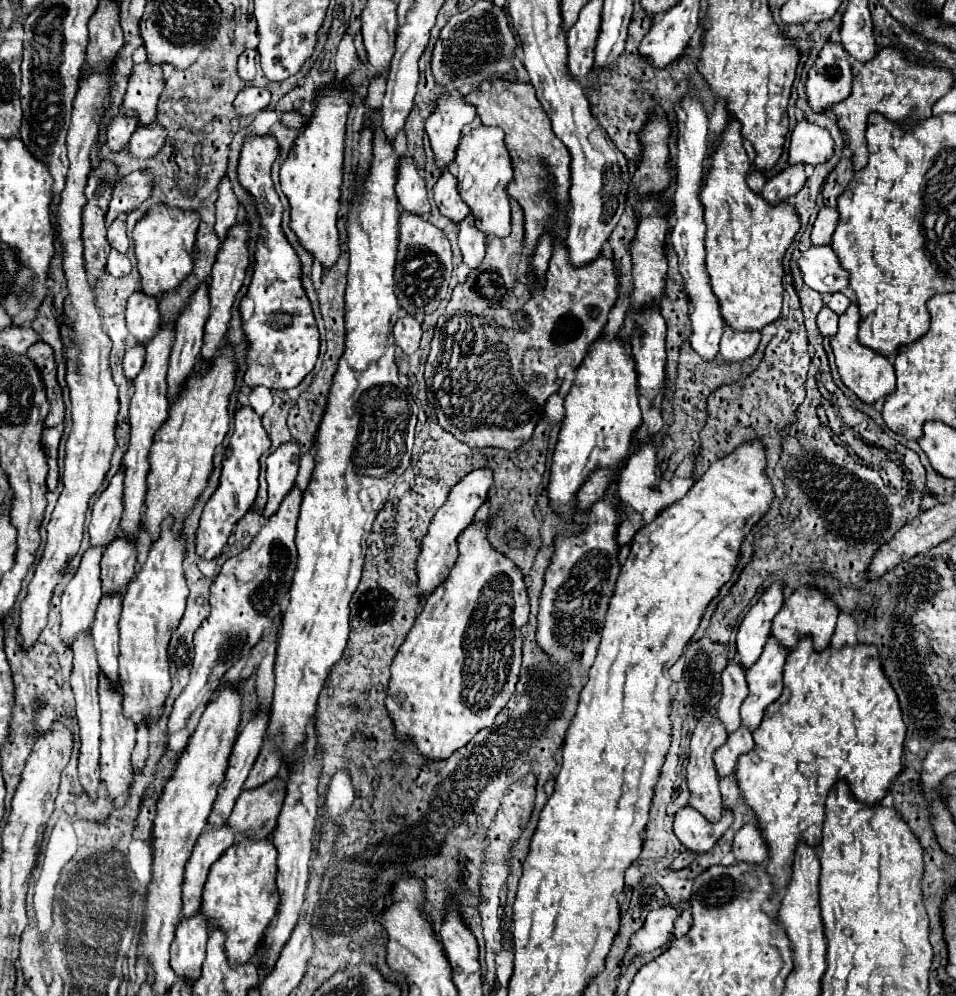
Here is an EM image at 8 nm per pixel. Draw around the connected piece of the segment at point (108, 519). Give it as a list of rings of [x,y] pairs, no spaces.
[[[119,471],[111,479],[109,487],[99,495],[99,499],[93,505],[91,521],[87,527],[91,545],[99,545],[107,549],[107,541],[111,541],[115,533],[121,533],[119,529],[119,517],[123,511],[121,495],[123,495],[123,471]]]

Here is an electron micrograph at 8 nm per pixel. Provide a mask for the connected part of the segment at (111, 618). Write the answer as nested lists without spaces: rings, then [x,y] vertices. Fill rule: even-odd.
[[[121,595],[103,597],[97,607],[95,623],[91,627],[99,669],[109,679],[111,689],[119,685],[119,673],[117,673],[119,617],[121,617]]]

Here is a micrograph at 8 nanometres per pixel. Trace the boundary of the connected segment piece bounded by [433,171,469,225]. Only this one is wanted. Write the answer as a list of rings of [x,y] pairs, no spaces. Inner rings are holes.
[[[447,171],[439,177],[437,185],[433,187],[433,199],[439,207],[439,211],[451,219],[455,225],[463,221],[463,217],[469,215],[469,207],[463,203],[463,199],[457,193],[457,179]]]

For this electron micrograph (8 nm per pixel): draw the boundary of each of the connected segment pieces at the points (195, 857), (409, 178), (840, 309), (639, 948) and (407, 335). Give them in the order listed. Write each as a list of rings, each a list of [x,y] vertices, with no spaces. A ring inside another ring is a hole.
[[[227,825],[219,829],[207,829],[199,837],[191,853],[191,861],[187,861],[187,869],[183,877],[183,911],[181,911],[183,919],[193,917],[199,911],[207,873],[211,865],[225,853],[225,849],[233,845],[233,839],[235,833]]]
[[[401,157],[399,165],[399,179],[397,179],[397,195],[399,203],[405,211],[411,211],[415,215],[427,215],[429,213],[429,199],[425,189],[425,179],[415,169],[413,159]]]
[[[835,293],[835,295],[831,295],[831,301],[827,303],[827,307],[831,307],[837,315],[843,315],[845,313],[845,309],[849,307],[849,297],[845,297],[843,293]]]
[[[681,901],[677,905],[667,905],[661,909],[655,909],[647,915],[643,927],[631,937],[631,947],[625,955],[625,965],[641,953],[653,951],[661,945],[665,945],[667,941],[673,939],[673,929],[675,929],[675,919],[689,909],[689,901]]]
[[[401,315],[393,329],[393,337],[405,355],[413,355],[419,349],[421,333],[421,323],[411,315]]]

